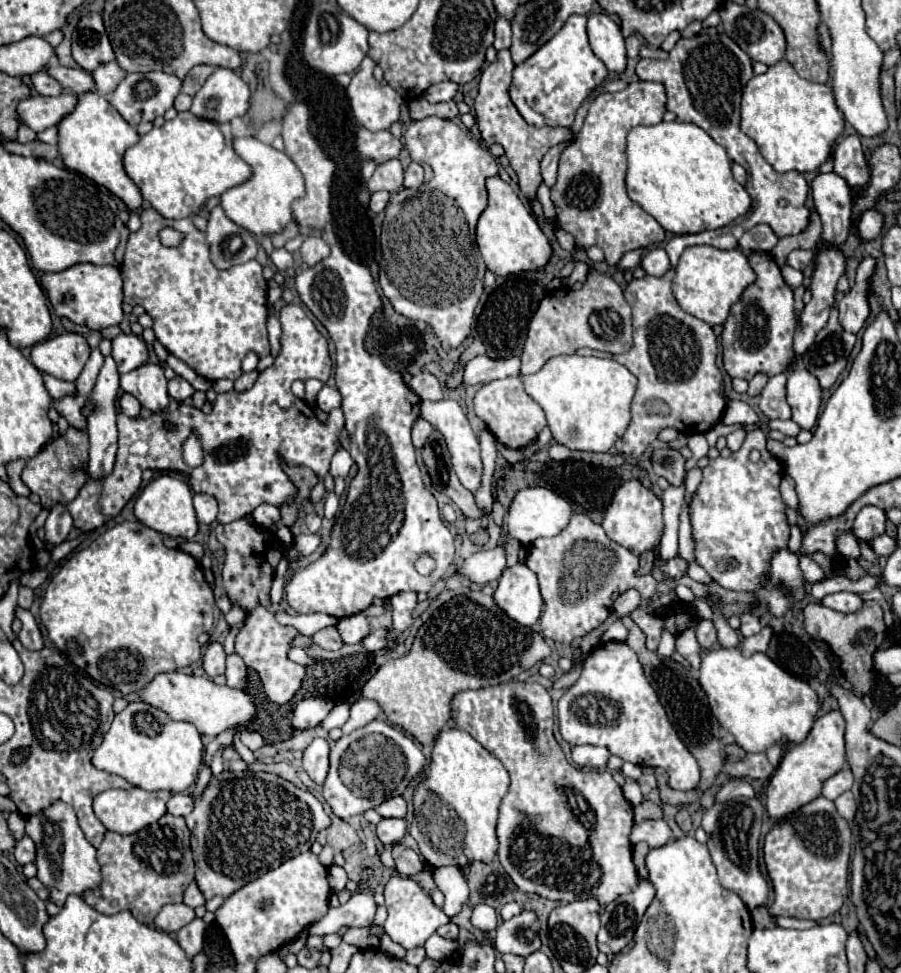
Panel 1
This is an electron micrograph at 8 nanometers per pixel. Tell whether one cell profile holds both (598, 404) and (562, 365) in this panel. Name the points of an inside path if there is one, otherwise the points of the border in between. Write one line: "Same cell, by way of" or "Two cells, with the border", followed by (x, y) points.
Same cell, by way of (578, 392)

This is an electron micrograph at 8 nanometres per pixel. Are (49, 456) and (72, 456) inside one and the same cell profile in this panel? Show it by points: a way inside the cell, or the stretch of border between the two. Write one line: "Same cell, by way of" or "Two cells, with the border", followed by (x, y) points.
Same cell, by way of (52, 447)

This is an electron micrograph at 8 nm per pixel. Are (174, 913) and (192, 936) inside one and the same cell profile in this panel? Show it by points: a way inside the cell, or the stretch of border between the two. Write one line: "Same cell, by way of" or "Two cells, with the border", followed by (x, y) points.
Two cells, with the border (174, 935), (181, 928), (183, 928), (183, 926), (187, 926), (187, 924), (190, 924), (196, 917)

